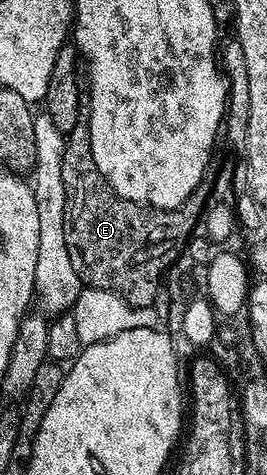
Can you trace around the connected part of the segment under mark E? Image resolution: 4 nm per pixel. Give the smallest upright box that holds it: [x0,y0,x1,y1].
[63,116,222,307]

